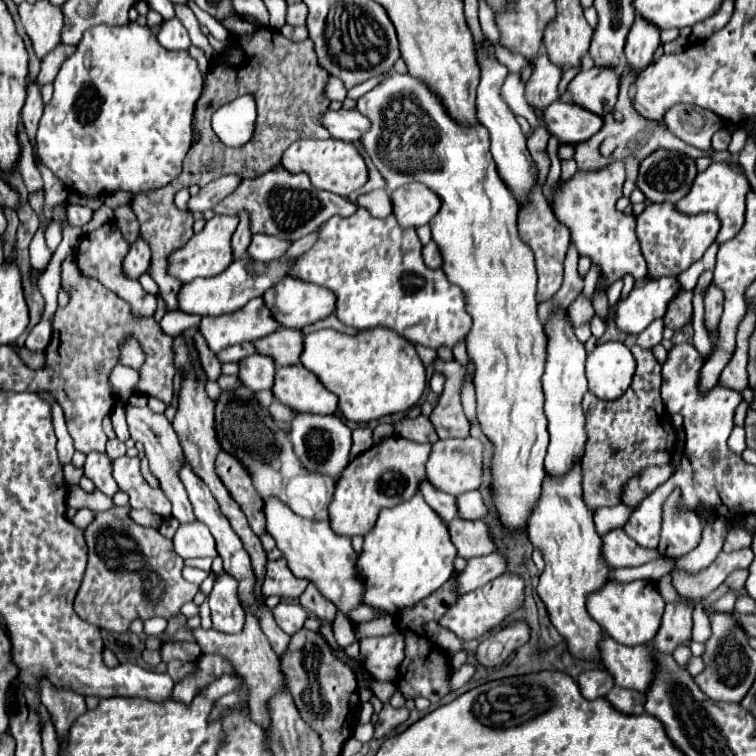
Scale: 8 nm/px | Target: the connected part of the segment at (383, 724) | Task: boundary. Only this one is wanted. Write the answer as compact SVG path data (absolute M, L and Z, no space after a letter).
M384 705L382 711L378 713L380 719L378 723L374 725L374 737L376 739L382 739L384 735L388 735L394 727L398 727L400 723L404 723L408 719L408 709L406 707L400 707L400 709L394 709L392 705Z

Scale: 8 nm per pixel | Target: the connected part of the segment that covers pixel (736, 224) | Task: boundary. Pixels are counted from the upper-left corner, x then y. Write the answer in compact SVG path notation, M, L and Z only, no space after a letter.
M716 161L712 163L706 171L698 173L690 193L680 199L676 203L676 207L682 211L682 213L700 213L700 211L714 211L718 213L720 221L722 221L722 229L718 233L718 243L724 243L724 241L730 241L738 235L738 231L742 229L744 225L744 209L746 209L746 195L750 191L750 183L744 175L742 169L736 169L732 167L728 161Z

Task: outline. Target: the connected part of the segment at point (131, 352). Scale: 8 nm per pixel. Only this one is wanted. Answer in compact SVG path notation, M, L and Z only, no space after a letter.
M130 339L128 343L124 343L122 355L120 355L120 363L128 365L132 369L140 369L140 365L144 363L144 353L142 353L140 345L134 339Z

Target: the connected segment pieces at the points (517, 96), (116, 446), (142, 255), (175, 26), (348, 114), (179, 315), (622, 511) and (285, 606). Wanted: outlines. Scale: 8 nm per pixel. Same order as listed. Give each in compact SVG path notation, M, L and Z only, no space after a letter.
M510 73L504 81L504 87L502 87L502 95L506 99L506 103L510 105L510 109L522 117L528 119L528 123L532 125L532 131L534 127L538 127L538 119L534 115L534 109L530 107L530 103L526 101L524 97L524 83L520 81L520 75L516 73Z
M112 439L112 441L108 441L108 445L106 445L106 453L108 453L110 459L122 457L122 455L126 455L126 445L124 445L122 441L118 441L118 439Z
M138 237L138 241L130 245L130 251L122 261L122 273L128 279L138 281L144 273L148 273L148 269L150 269L150 247Z
M170 19L170 21L162 23L160 33L158 33L158 43L170 51L188 51L190 49L190 37L178 19Z
M328 109L322 113L320 123L328 129L330 137L338 141L358 141L370 129L368 117L364 117L358 109Z
M168 311L162 317L160 325L162 325L162 331L164 333L175 337L176 335L183 332L185 329L198 329L198 323L200 323L200 315L186 315L186 313L178 311Z
M602 507L602 509L596 509L594 511L594 523L596 523L596 531L598 535L606 535L610 533L610 529L616 529L616 527L624 527L624 523L628 521L630 513L634 509L628 509L628 507Z
M282 601L274 607L274 619L278 621L278 627L288 635L294 635L298 629L302 629L306 617L308 615L306 615L304 607L300 607L296 603Z

